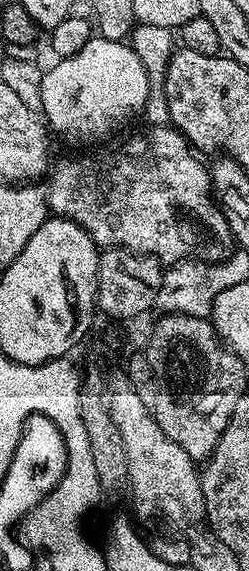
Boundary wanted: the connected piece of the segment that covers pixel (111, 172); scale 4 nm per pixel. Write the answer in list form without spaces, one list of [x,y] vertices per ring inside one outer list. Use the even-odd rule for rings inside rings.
[[[151,126],[149,132],[151,139],[128,140],[127,158],[123,154],[103,158],[100,162],[83,158],[80,162],[63,162],[55,171],[52,169],[51,183],[45,186],[50,213],[85,228],[100,248],[131,250],[135,254],[154,256],[163,264],[194,258],[212,264],[222,262],[232,249],[233,239],[227,215],[212,197],[208,167],[199,163],[200,155],[173,126]]]

